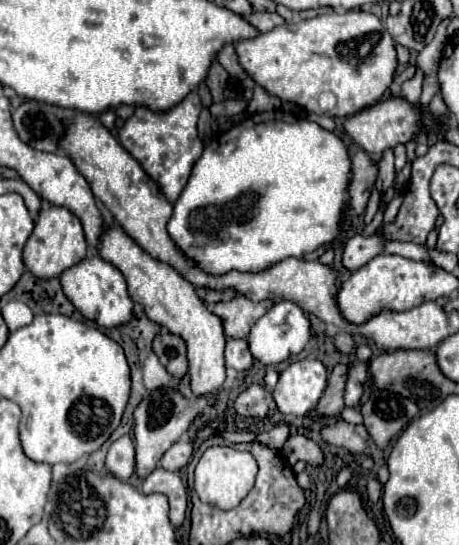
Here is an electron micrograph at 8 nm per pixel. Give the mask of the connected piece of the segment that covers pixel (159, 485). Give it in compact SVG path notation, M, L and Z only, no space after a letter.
M153 469L145 481L143 481L143 491L145 493L163 493L169 499L169 519L175 527L179 527L185 519L185 509L187 509L187 489L175 471L167 469Z

